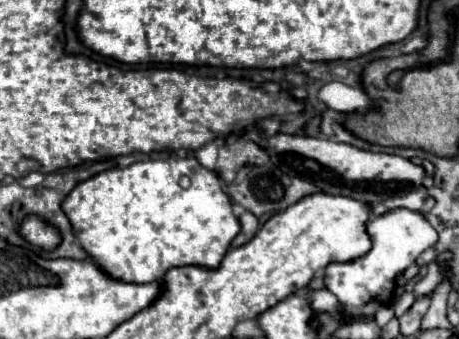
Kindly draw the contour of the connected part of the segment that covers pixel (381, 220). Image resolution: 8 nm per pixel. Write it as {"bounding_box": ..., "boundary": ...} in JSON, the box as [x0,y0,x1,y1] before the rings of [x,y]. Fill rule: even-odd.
{"bounding_box":[325,207,439,319],"boundary":[[[397,207],[369,219],[367,235],[371,239],[371,251],[349,263],[331,263],[325,271],[325,287],[337,295],[349,319],[375,317],[375,311],[393,299],[399,275],[439,239],[437,231],[427,223],[423,213],[405,207]]]}

